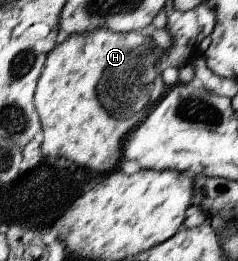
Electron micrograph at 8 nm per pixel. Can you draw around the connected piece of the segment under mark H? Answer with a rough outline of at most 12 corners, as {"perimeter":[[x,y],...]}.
{"perimeter":[[151,29],[60,38],[34,96],[47,160],[118,169],[167,90]]}

